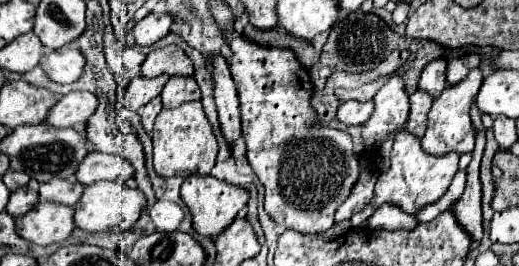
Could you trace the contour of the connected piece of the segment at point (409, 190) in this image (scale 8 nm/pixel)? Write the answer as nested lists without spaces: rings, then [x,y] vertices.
[[[399,131],[395,135],[395,143],[391,151],[391,167],[387,173],[383,173],[377,179],[371,203],[349,219],[353,227],[361,227],[361,223],[383,203],[395,203],[405,213],[415,215],[417,209],[421,209],[423,205],[435,203],[447,193],[447,187],[451,185],[453,175],[459,169],[459,153],[447,153],[447,157],[429,157],[429,153],[423,153],[423,147],[419,145],[419,141],[421,137],[411,137],[405,131]]]

